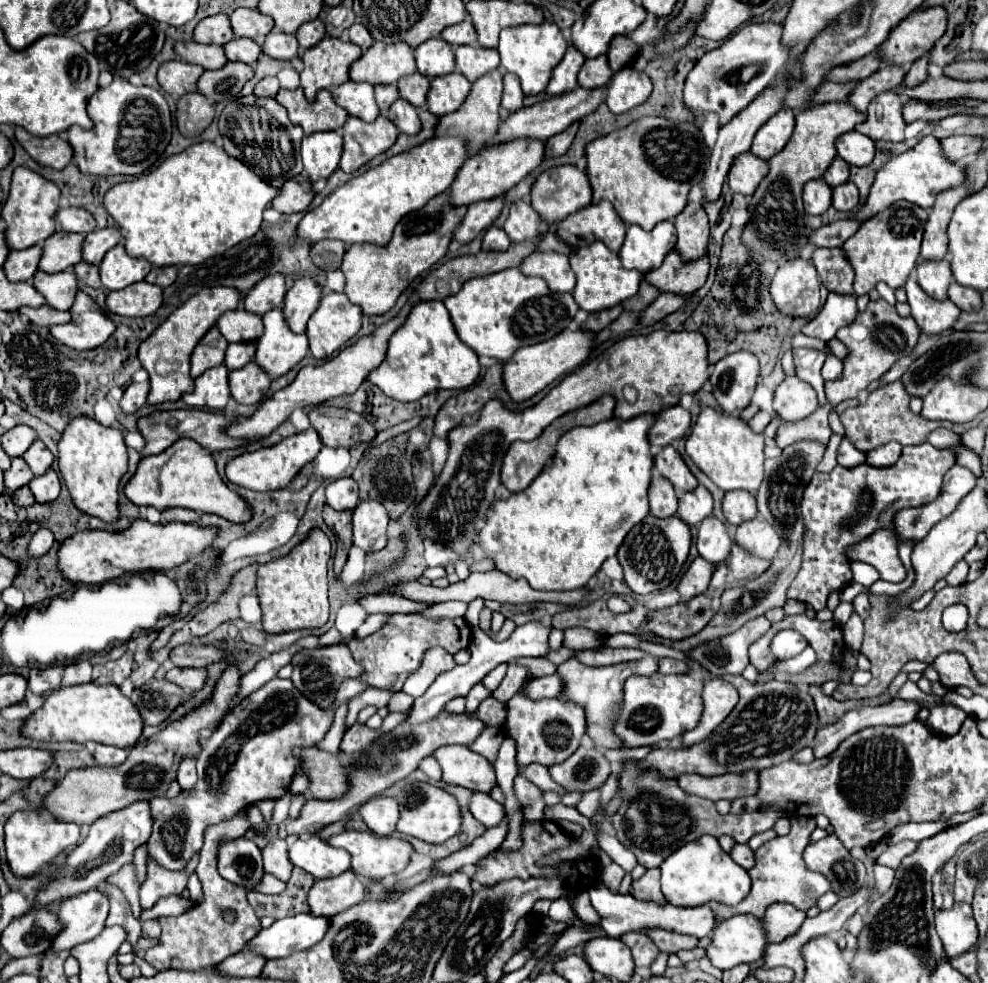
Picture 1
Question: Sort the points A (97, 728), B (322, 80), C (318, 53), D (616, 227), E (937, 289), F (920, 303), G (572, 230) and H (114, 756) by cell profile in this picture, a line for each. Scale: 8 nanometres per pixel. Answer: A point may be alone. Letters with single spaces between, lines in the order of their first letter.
A
B C
D G
E
F
H

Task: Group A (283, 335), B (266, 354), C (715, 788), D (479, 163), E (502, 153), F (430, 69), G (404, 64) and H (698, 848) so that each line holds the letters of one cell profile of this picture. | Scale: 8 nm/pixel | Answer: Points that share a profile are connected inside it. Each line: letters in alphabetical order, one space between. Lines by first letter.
A B
C
D E
F
G
H

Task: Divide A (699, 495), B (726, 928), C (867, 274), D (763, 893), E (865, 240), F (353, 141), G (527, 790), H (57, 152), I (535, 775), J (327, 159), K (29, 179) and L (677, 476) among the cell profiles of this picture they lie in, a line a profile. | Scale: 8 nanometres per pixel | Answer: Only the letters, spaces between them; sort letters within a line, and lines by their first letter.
A
B
C E
D
F
G
H
I
J
K
L

